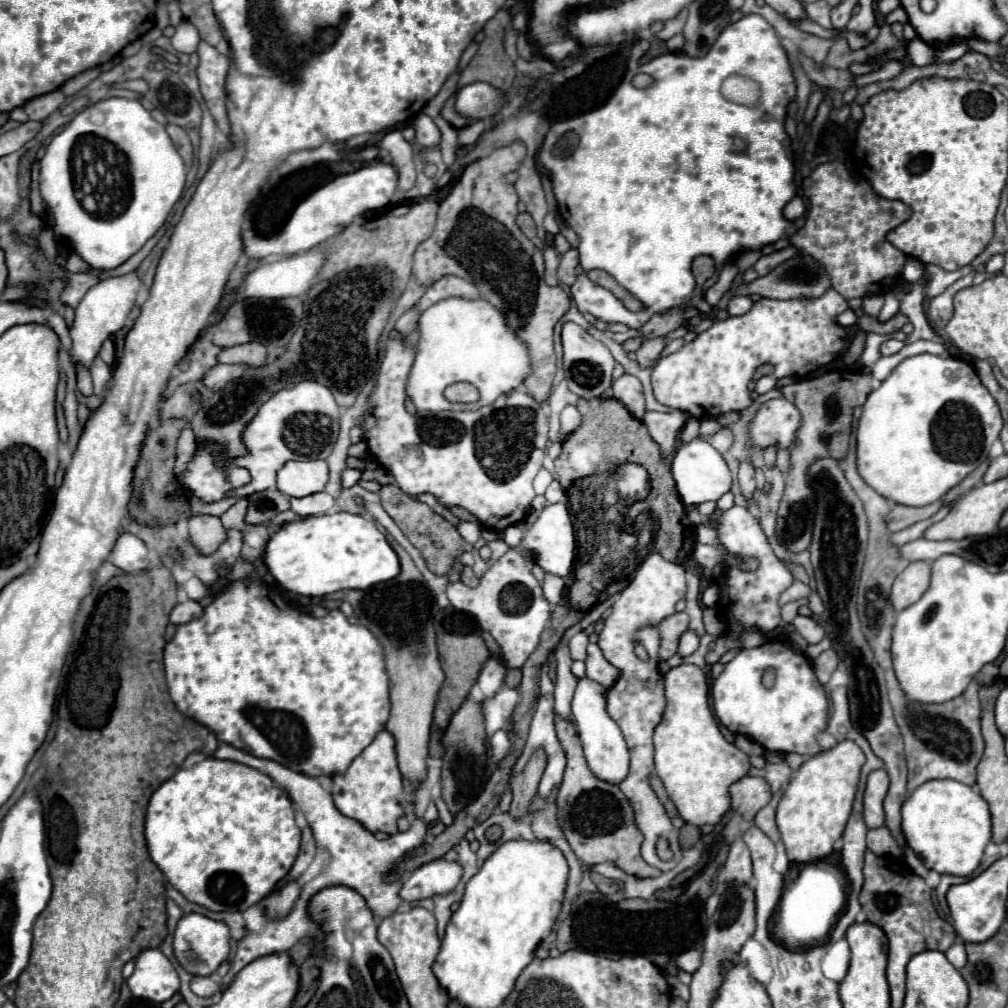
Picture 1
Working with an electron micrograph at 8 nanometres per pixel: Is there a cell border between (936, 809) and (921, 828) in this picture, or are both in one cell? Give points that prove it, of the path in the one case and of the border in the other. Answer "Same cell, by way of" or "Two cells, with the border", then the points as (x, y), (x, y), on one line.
Same cell, by way of (926, 818)

